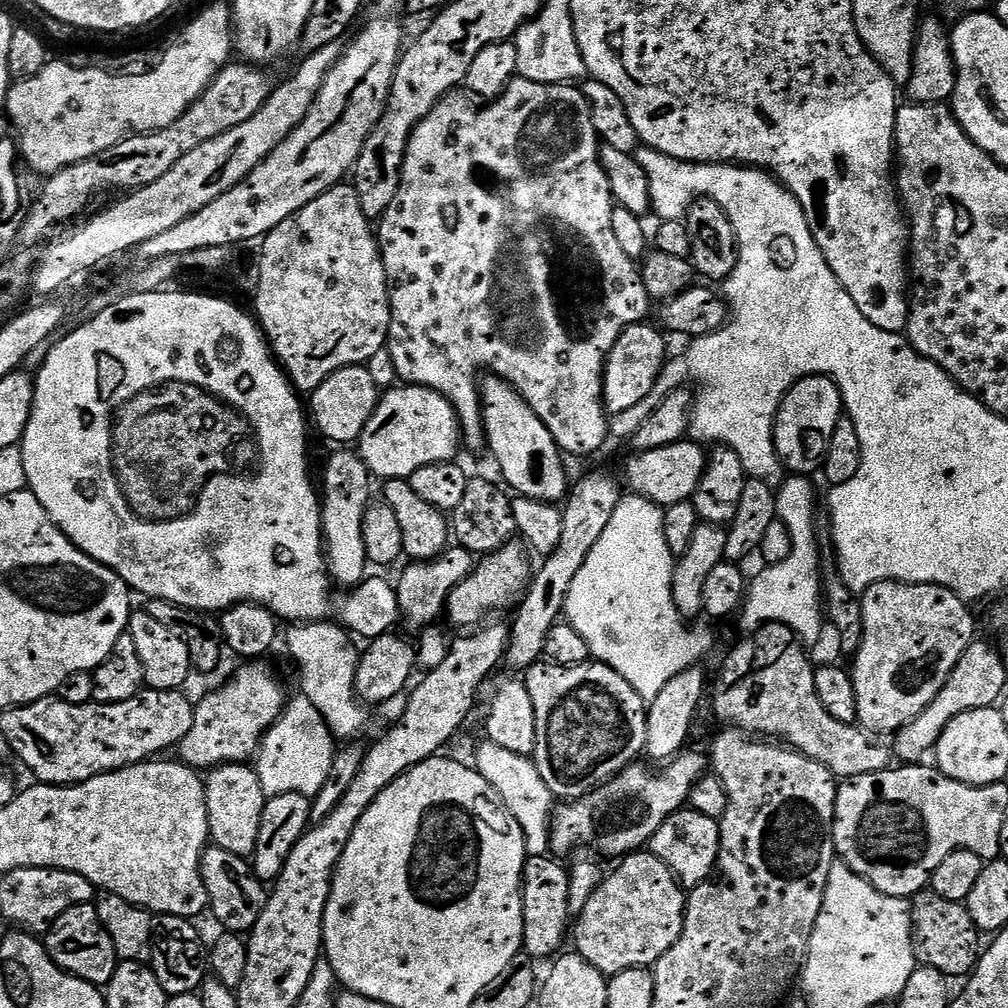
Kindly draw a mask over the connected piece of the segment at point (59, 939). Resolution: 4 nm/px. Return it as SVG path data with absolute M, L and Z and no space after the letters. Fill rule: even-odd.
M95 903L74 906L62 914L46 933L46 947L50 958L63 972L97 986L106 986L118 963L114 942L102 926ZM48 939L48 940L47 940Z

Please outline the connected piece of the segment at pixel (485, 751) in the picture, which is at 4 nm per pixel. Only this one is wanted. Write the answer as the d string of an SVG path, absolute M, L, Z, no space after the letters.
M491 742L476 752L474 767L477 772L498 790L506 810L518 818L518 826L522 826L524 835L524 850L529 857L548 856L552 843L552 814L554 811L554 797L550 786L542 782L542 774L538 774L535 759L518 754L510 754L510 750L502 750L502 746Z

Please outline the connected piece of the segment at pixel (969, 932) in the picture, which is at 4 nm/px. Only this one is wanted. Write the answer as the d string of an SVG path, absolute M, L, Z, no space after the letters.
M925 890L911 897L912 949L917 961L925 968L933 968L943 976L967 977L982 955L982 933L974 918L970 918L967 903L950 902L936 892Z

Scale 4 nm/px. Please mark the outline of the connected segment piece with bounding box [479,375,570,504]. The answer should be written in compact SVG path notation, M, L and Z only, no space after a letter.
M489 375L487 379L485 384L483 381L479 385L484 435L487 451L492 451L492 456L504 475L503 483L516 496L529 496L546 504L563 501L570 491L570 479L568 480L568 472L564 469L565 457L554 442L550 430L546 430L538 414L530 410L530 406L511 384L507 384L499 376Z

